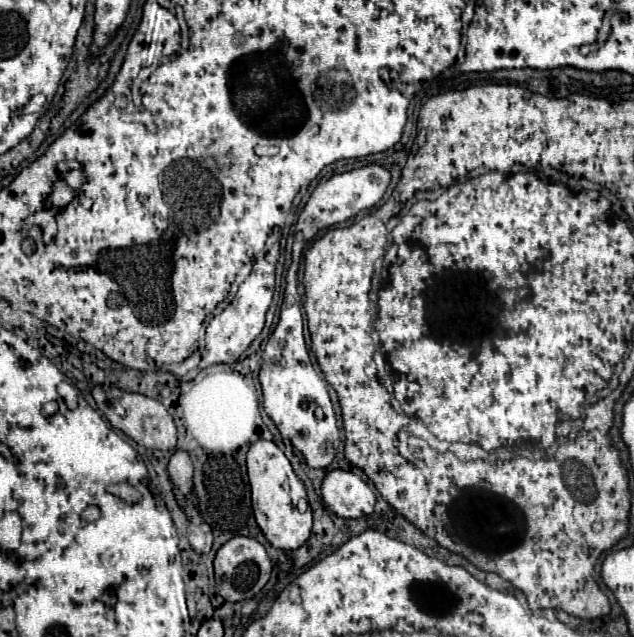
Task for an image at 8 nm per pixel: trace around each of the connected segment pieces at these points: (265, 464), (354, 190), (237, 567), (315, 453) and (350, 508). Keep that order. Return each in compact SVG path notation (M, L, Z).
M256 441L248 449L248 479L252 491L252 511L264 533L264 537L276 547L284 551L294 551L306 543L312 529L312 513L300 513L296 503L306 497L306 489L302 481L292 471L286 455L272 441Z
M366 165L354 171L346 171L346 173L330 177L326 183L320 183L310 195L304 211L298 217L296 231L304 235L305 241L312 240L318 231L344 223L350 217L356 217L358 211L372 209L384 197L388 185L390 185L390 171L384 169L382 165Z
M232 537L228 543L224 543L214 559L214 575L216 575L216 591L226 601L244 601L252 599L260 593L260 589L268 583L272 571L270 557L254 537Z
M300 304L282 307L278 325L266 343L262 359L264 363L260 369L260 385L266 415L274 421L280 435L290 439L290 443L304 455L308 467L326 469L336 457L340 433L327 383L314 371L308 357Z
M334 469L322 481L322 499L326 507L344 519L366 517L374 511L374 491L354 473Z

